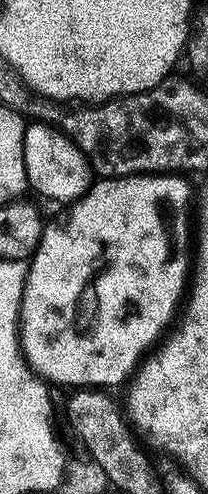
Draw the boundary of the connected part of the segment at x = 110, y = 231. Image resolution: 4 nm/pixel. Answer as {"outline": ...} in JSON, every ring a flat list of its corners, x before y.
{"outline":[[136,172,126,176,110,177,103,178,100,182,99,179,92,181,91,186,78,201,70,203,71,211,60,226,44,225,39,246,29,259,23,301,19,310,18,333,21,335,21,349,28,366,38,377,51,384,56,382,59,386,71,386,70,388,111,388,107,386,117,386,123,381,126,383,136,367,140,365,144,355,156,345,155,337,166,328,167,321,175,314,175,305,178,302,180,305,185,294,185,283,189,278,187,197,191,194,186,180,175,178,179,176,171,172]]}

